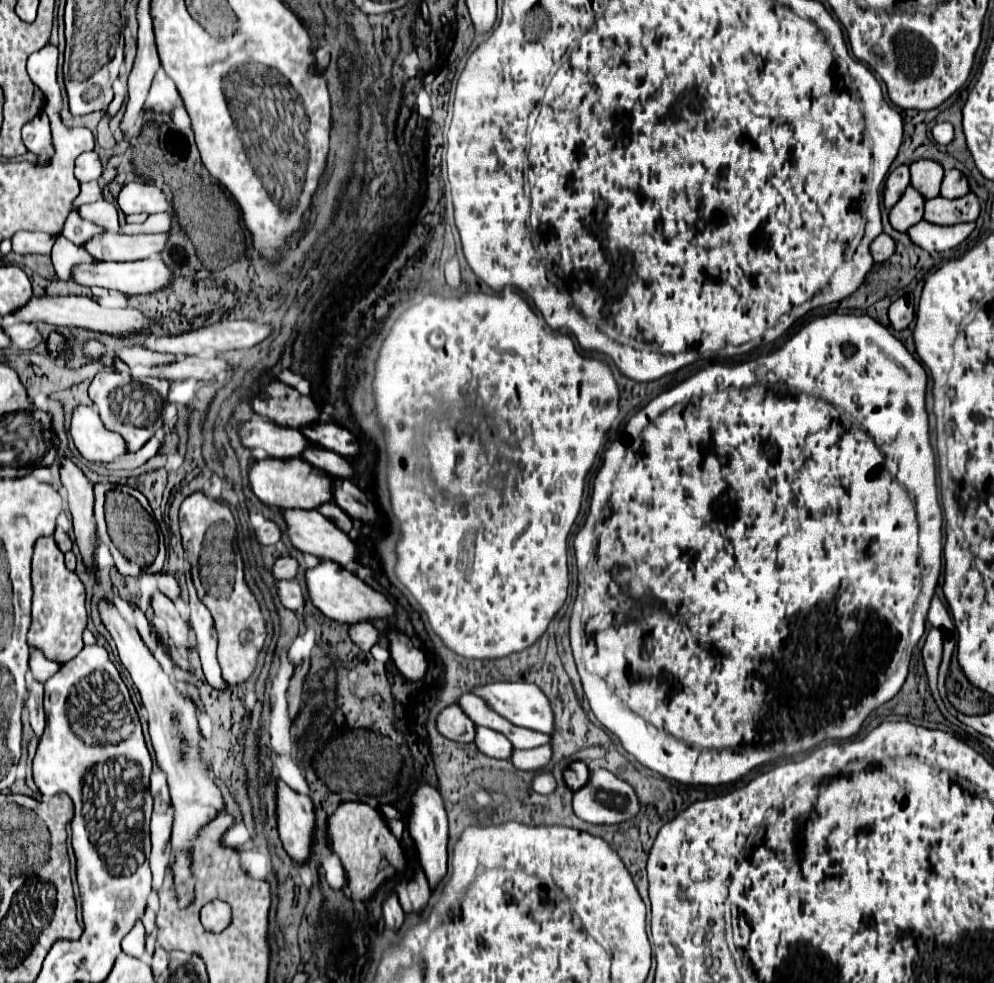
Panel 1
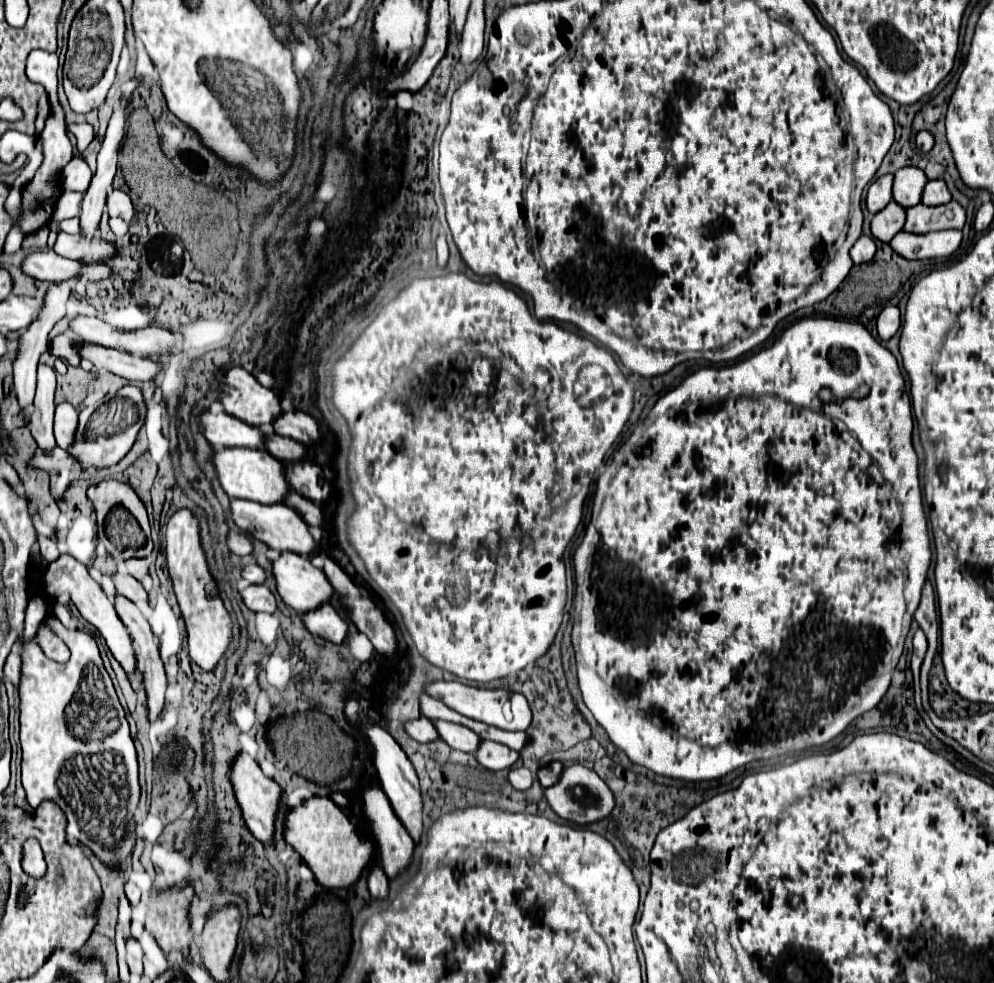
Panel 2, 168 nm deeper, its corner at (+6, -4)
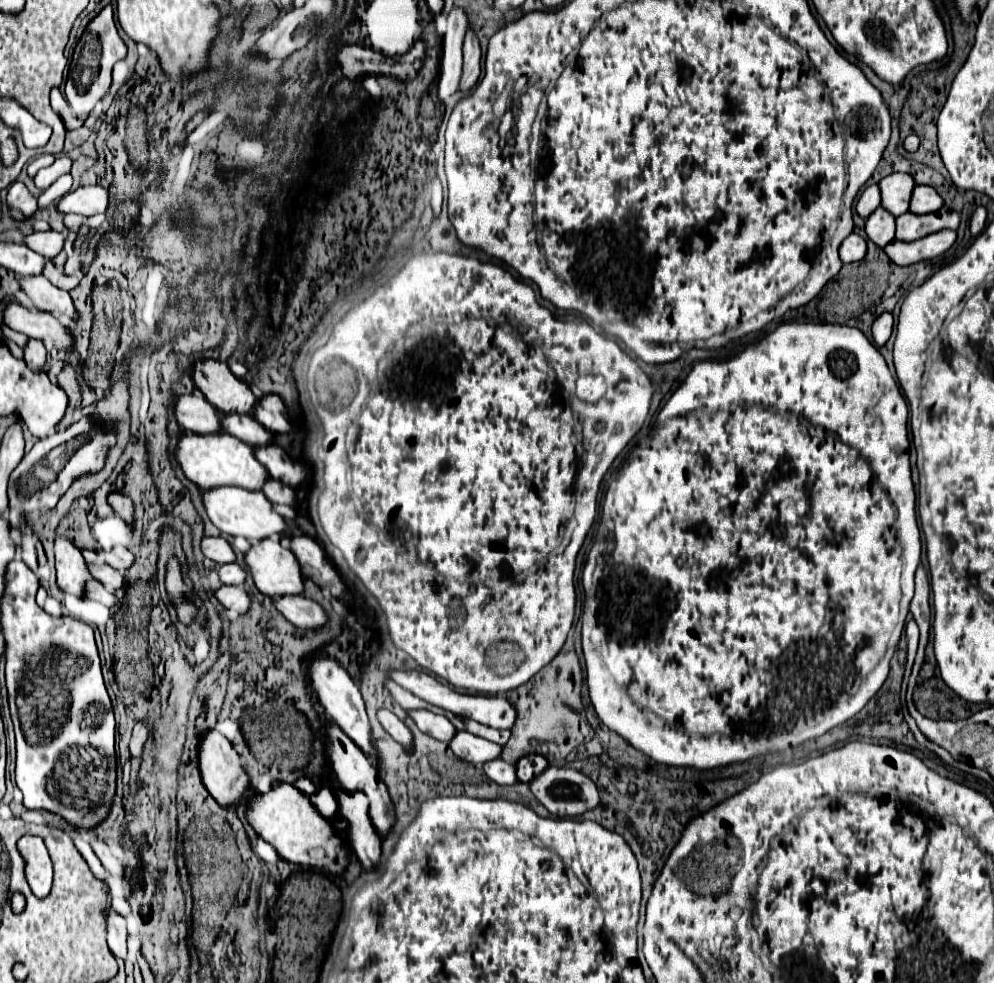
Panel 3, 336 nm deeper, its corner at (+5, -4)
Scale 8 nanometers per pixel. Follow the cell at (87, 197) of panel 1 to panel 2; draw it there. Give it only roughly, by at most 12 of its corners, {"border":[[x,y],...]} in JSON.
{"border":[[64,191],[52,219],[76,217],[82,193]]}

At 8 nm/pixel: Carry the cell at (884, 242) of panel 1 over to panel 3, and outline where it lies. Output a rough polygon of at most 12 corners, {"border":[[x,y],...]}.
{"border":[[857,233],[839,247],[843,263],[861,261],[867,243]]}

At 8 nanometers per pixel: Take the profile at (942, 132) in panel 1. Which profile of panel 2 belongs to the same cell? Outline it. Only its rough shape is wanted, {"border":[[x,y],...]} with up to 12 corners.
{"border":[[930,131],[916,135],[920,151],[928,153],[934,147],[934,135]]}

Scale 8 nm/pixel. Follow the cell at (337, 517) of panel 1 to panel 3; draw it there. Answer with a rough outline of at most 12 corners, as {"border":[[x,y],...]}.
{"border":[[271,477],[261,491],[271,503],[295,503],[295,491]]}

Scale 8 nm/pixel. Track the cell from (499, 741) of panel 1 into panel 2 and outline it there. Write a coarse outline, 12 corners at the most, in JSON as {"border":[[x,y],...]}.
{"border":[[438,721],[440,737],[452,749],[476,753],[482,737],[468,727]]}

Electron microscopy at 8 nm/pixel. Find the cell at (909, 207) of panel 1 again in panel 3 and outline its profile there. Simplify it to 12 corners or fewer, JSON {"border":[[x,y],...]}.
{"border":[[883,207],[865,221],[865,233],[877,247],[895,237],[895,217]]}

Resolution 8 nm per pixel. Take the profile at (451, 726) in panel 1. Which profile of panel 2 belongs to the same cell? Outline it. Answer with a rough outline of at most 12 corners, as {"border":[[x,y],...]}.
{"border":[[432,719],[406,723],[406,731],[420,743],[440,739]]}

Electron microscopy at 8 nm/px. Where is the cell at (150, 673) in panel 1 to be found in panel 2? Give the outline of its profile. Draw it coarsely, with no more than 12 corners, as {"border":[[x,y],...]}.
{"border":[[70,555],[48,563],[44,587],[70,593],[126,675],[138,659],[112,601]]}

